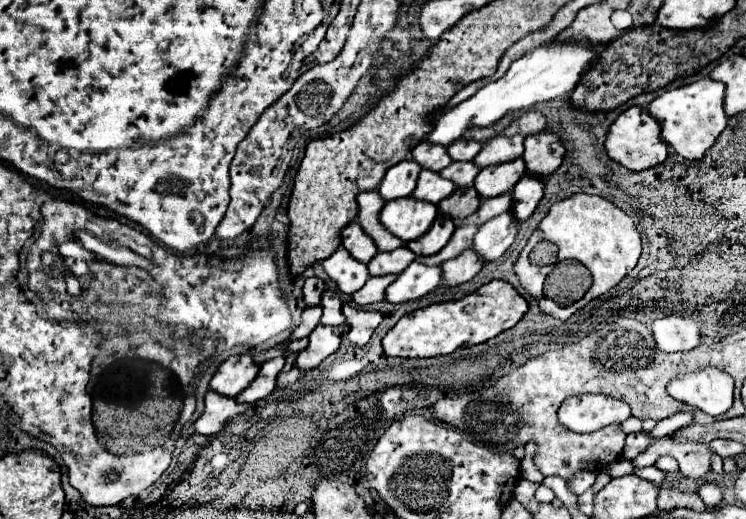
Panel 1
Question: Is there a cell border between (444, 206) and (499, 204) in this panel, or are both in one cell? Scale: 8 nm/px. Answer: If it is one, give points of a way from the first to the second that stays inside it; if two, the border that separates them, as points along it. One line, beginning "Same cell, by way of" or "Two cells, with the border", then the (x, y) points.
Two cells, with the border (454, 220), (464, 219), (475, 213), (482, 200)

